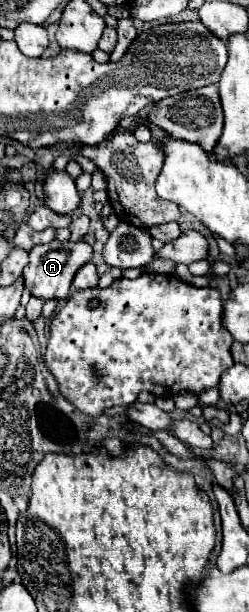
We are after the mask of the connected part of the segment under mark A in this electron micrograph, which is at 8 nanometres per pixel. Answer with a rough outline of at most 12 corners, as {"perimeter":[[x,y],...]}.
{"perimeter":[[87,242],[33,246],[23,282],[31,296],[67,300]]}

